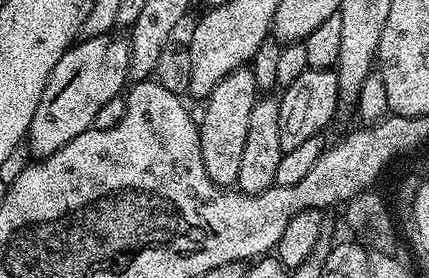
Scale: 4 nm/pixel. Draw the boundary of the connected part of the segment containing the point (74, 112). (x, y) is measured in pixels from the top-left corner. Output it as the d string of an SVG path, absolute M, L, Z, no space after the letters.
M120 33L80 39L64 51L58 65L54 65L26 136L26 151L33 160L49 159L62 145L74 141L74 137L93 130L92 122L98 109L125 90L129 82L131 45L123 34L116 34Z

